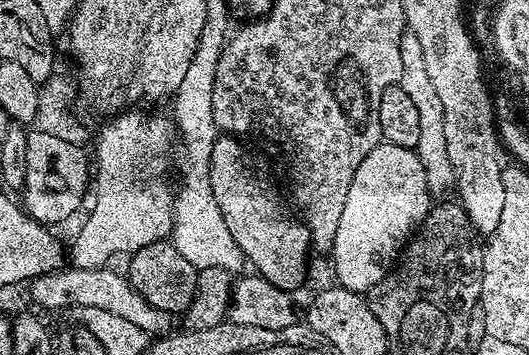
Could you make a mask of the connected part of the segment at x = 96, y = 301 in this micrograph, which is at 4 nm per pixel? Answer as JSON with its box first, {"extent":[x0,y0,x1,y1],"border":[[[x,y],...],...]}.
{"extent":[28,267,172,337],"border":[[[64,267],[54,273],[36,277],[28,286],[32,301],[43,309],[57,311],[69,307],[84,309],[96,307],[109,311],[111,315],[132,323],[133,326],[147,333],[149,337],[166,336],[171,330],[172,316],[146,303],[141,295],[128,283],[122,272],[114,273],[111,267],[101,269],[76,269]]]}

